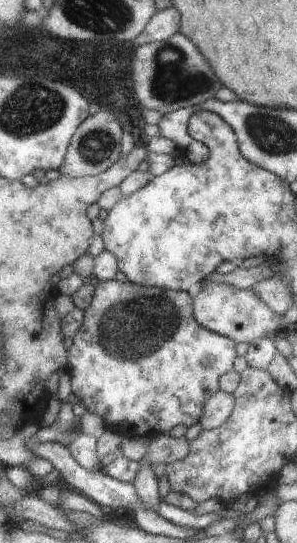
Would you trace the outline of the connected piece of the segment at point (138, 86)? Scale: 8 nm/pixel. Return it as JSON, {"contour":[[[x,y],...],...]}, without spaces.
{"contour":[[[180,32],[166,39],[138,46],[132,55],[132,93],[143,108],[165,115],[214,98],[214,93],[220,87],[222,85],[214,77],[206,59]]]}

